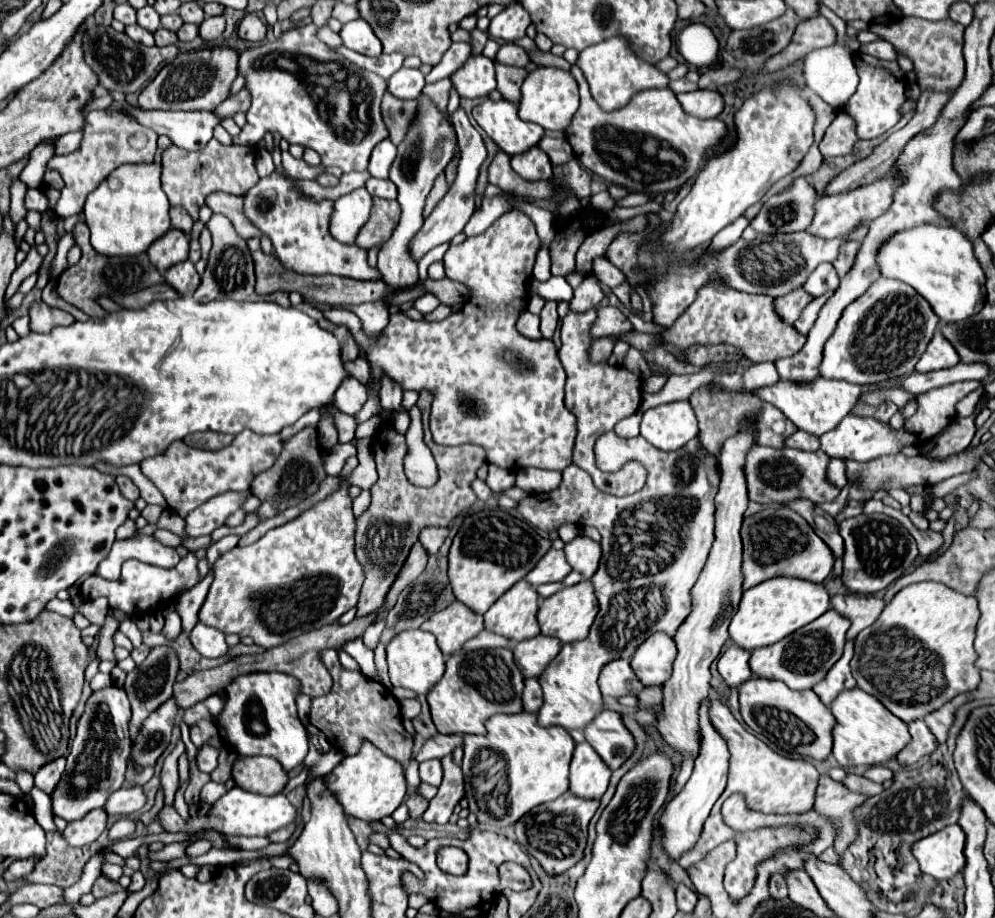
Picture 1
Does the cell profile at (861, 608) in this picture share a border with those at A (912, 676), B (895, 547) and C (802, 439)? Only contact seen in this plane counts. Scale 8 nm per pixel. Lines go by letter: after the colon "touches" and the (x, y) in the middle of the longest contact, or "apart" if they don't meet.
A: touches (871, 624)
B: touches (862, 594)
C: apart

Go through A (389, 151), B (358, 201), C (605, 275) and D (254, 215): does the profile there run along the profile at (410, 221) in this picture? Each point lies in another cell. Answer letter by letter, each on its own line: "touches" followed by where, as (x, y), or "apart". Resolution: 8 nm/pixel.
A: touches (392, 163)
B: apart
C: apart
D: touches (380, 272)

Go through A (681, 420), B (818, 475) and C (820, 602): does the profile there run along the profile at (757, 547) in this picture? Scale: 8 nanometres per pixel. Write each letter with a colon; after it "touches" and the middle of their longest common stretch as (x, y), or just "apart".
A: apart
B: touches (774, 504)
C: touches (786, 576)

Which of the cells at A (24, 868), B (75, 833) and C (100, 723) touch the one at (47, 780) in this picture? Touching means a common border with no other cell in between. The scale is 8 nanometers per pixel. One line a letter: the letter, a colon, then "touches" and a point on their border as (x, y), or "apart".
A: apart
B: apart
C: touches (62, 775)

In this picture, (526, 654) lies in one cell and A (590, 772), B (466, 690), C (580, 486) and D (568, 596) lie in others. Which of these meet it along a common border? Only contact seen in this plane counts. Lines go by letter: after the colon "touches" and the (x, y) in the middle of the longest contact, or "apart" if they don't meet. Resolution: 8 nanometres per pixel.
A: apart
B: touches (515, 664)
C: touches (550, 661)
D: touches (552, 635)

